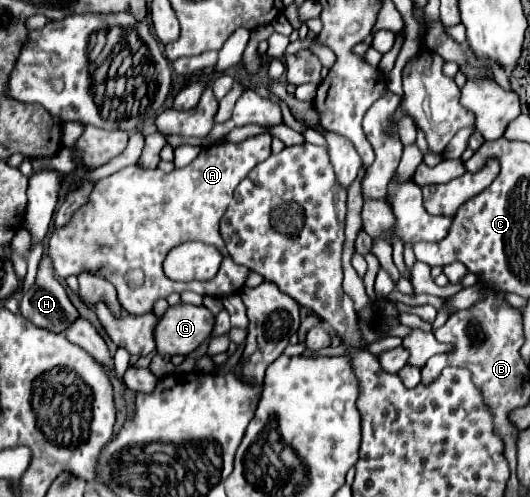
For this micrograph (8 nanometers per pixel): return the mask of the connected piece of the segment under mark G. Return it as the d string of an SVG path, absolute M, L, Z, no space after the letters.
M179 303L169 307L155 327L155 343L161 355L189 355L207 341L215 327L215 315L207 307Z

